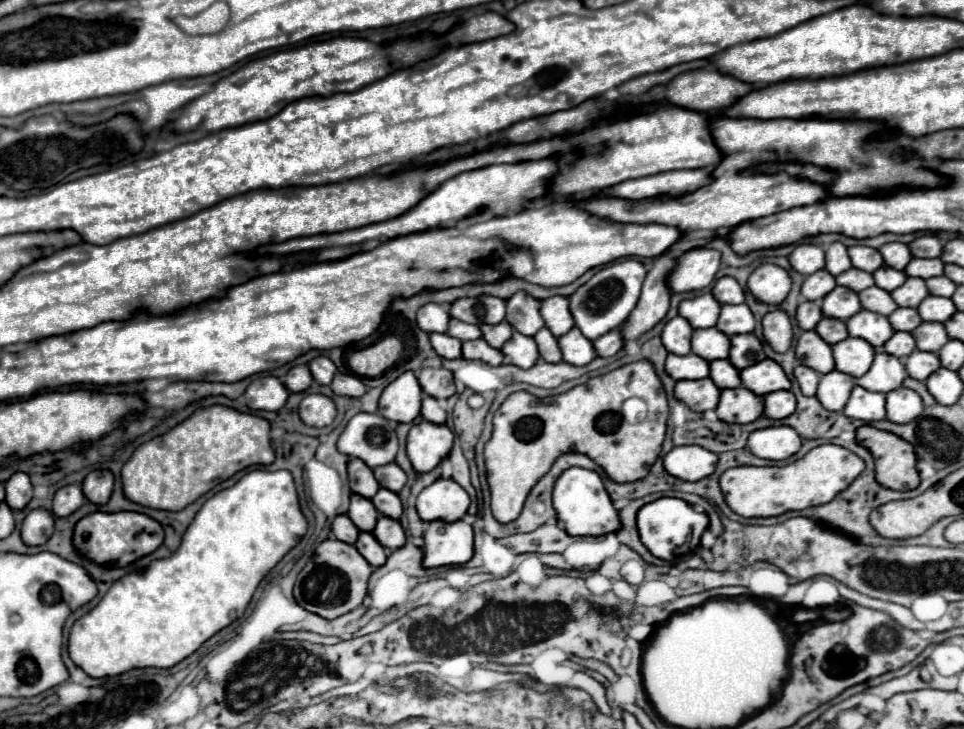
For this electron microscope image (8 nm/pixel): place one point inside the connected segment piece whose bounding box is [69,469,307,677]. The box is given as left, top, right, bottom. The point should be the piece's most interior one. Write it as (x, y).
(156, 618)

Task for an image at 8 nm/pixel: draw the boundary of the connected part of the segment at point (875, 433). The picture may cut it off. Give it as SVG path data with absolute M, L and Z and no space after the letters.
M863 425L857 429L857 441L875 457L875 477L881 485L897 491L919 485L917 453L913 445L895 433Z

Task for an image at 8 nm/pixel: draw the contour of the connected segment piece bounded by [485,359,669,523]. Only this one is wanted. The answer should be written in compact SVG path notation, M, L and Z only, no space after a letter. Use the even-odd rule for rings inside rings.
M647 359L593 377L555 397L537 399L527 391L511 393L493 415L493 435L485 445L493 517L499 523L515 521L531 487L551 469L561 453L577 451L593 457L617 483L643 479L659 457L667 417L669 409L663 383ZM629 397L639 397L649 407L647 419L637 425L621 417L621 405Z

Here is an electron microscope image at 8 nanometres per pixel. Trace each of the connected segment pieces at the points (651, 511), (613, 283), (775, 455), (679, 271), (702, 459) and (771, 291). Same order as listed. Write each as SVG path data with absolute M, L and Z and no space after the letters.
M661 497L653 503L647 503L645 507L641 507L641 511L637 515L637 527L641 533L643 545L655 557L665 559L665 561L673 561L673 559L679 559L683 555L695 551L707 525L709 525L707 513L695 511L687 501L677 499L677 497Z
M625 259L625 261L617 261L617 263L603 267L585 285L581 285L569 297L571 313L573 313L575 325L581 329L581 333L585 333L585 337L595 341L597 337L605 335L607 331L619 327L629 317L633 307L637 305L645 275L647 275L647 269L641 261Z
M775 425L775 427L753 431L747 439L747 449L763 459L783 461L789 459L793 453L797 453L801 443L803 441L793 427Z
M691 249L683 257L675 271L669 275L669 287L673 293L705 289L721 267L721 253L715 249Z
M681 445L673 447L665 459L665 469L683 481L699 481L703 477L709 477L717 467L719 455L713 451L707 451L699 445Z
M763 263L751 273L747 287L755 295L755 299L769 305L779 305L791 289L791 277L783 267Z

